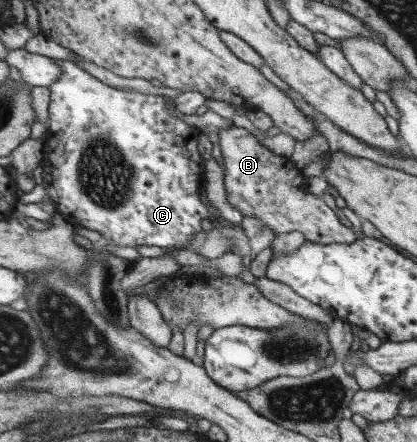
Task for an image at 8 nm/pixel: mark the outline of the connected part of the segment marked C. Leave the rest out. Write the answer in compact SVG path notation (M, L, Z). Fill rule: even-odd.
M52 60L60 66L60 75L56 77L56 81L52 81L48 85L49 104L48 104L48 130L43 139L42 146L42 186L46 189L48 196L55 205L56 213L60 214L74 226L80 225L81 228L98 231L102 235L102 242L107 245L118 245L118 247L161 247L170 249L184 249L190 239L194 237L194 233L200 231L200 223L202 219L209 217L207 206L203 202L200 189L201 181L204 179L205 169L203 160L198 152L198 135L200 132L194 126L188 126L182 119L174 117L168 111L168 103L173 106L173 100L166 96L158 96L156 94L147 94L134 90L119 90L109 85L104 85L95 77L92 77L80 69L76 64L70 61Z

